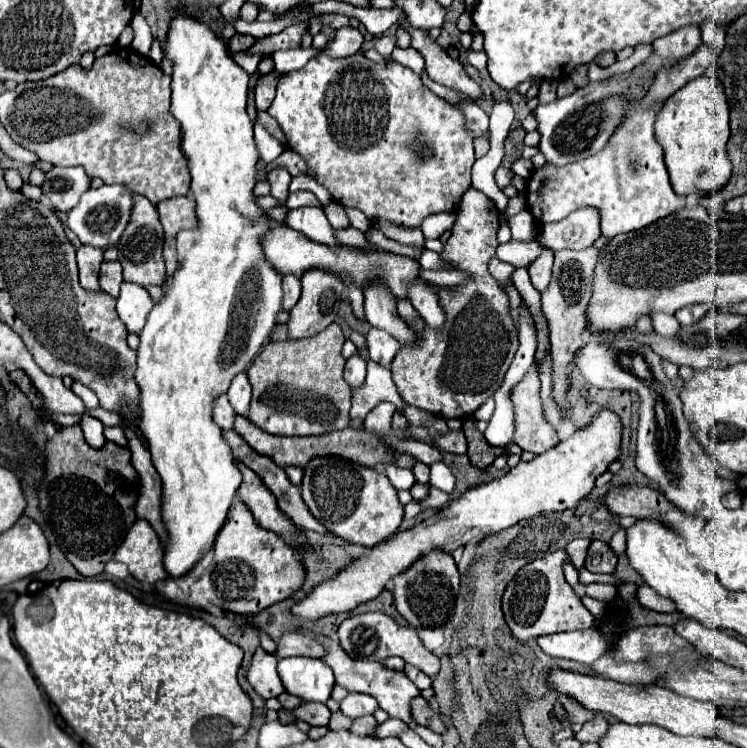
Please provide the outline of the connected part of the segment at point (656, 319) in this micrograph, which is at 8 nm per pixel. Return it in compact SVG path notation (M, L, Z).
M664 313L651 314L652 325L655 331L663 337L677 339L680 332L680 324L675 317L669 317Z

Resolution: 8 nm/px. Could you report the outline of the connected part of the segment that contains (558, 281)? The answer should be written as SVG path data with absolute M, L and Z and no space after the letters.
M589 247L583 251L557 251L551 283L541 293L541 309L549 323L549 333L551 333L553 399L561 407L561 411L567 403L567 399L565 399L565 393L569 389L567 373L569 373L569 365L573 363L573 353L589 341L589 335L585 333L585 323L587 323L585 313L587 313L589 297L591 297L591 281L593 281L593 267L595 267L597 255L599 253L595 247Z

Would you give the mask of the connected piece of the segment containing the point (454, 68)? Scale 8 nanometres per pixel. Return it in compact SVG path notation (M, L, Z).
M399 19L399 25L409 29L411 37L413 37L411 47L415 47L423 55L425 69L433 81L443 83L445 87L451 87L451 89L471 97L473 101L479 101L483 97L481 87L467 75L463 65L457 59L451 59L443 49L439 49L439 45L435 41L431 41L427 37L427 33L413 29L407 19Z

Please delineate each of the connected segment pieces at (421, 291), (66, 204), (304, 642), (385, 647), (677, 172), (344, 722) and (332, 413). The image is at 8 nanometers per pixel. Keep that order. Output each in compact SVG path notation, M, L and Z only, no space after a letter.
M413 285L413 293L409 293L409 301L413 303L413 307L421 313L421 317L427 321L427 325L435 331L443 329L445 325L445 311L437 301L437 295L433 295L433 291L425 289L425 285Z
M53 167L45 173L41 189L57 211L69 211L89 189L89 183L91 179L81 167Z
M285 633L279 641L277 641L277 651L275 655L279 659L285 657L293 657L293 655L305 655L305 657L323 657L325 649L323 645L319 645L317 641L313 641L307 635L301 633Z
M363 613L363 615L351 615L347 617L341 625L339 625L339 641L341 647L353 657L353 659L365 659L365 661L385 661L387 657L401 657L405 659L405 663L415 665L417 669L421 669L423 673L427 673L429 677L437 677L439 673L439 657L435 653L431 653L429 649L425 649L425 645L421 643L421 639L417 637L417 633L409 627L399 625L397 621L393 621L391 617L387 617L385 613Z
M701 75L675 91L657 111L655 139L665 151L665 165L675 193L707 195L723 189L731 177L731 163L725 153L729 141L729 105L721 81Z
M337 711L337 713L333 713L331 715L331 721L329 721L329 729L349 729L351 727L351 719L349 717L345 717L341 711Z
M337 323L309 339L271 341L247 371L253 387L249 421L273 435L325 435L349 427L351 389L343 379L343 341Z

